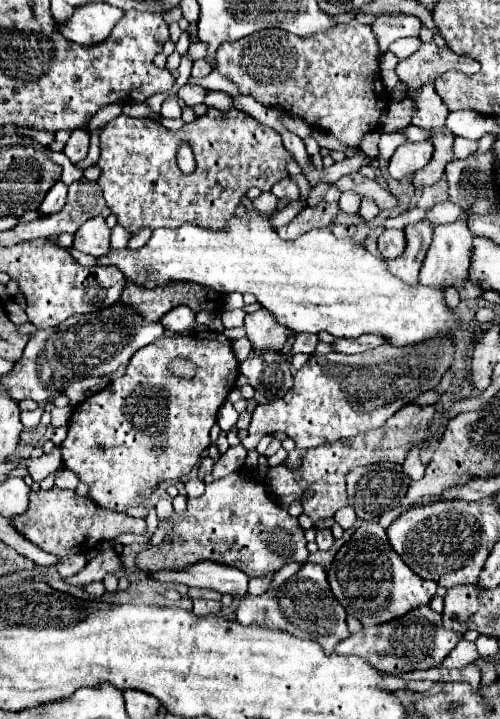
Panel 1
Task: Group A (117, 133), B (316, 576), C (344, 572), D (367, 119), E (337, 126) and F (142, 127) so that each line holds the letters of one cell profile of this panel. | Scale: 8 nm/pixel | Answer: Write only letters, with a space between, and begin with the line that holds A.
A F
B
C
D E

